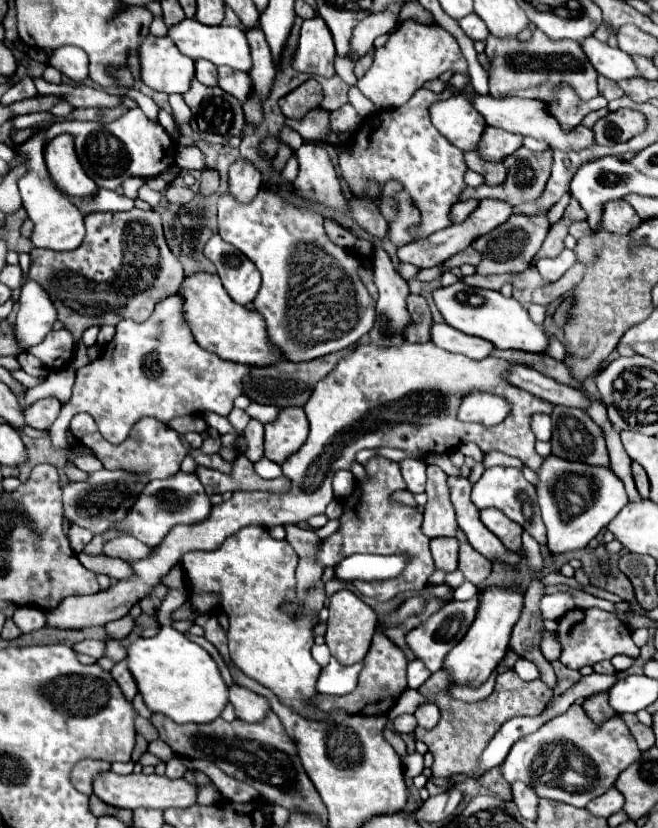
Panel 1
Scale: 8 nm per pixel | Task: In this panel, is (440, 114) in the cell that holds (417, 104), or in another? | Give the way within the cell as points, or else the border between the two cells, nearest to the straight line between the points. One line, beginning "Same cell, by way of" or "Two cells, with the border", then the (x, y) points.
Two cells, with the border (453, 96), (447, 100), (435, 102), (430, 107), (429, 114), (432, 124), (436, 129), (448, 141), (451, 141), (452, 145), (455, 145), (463, 152)

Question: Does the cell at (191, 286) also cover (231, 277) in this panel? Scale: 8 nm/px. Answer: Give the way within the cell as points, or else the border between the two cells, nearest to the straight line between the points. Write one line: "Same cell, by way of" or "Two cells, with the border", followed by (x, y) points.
Two cells, with the border (217, 274), (228, 295), (236, 303), (246, 306)

